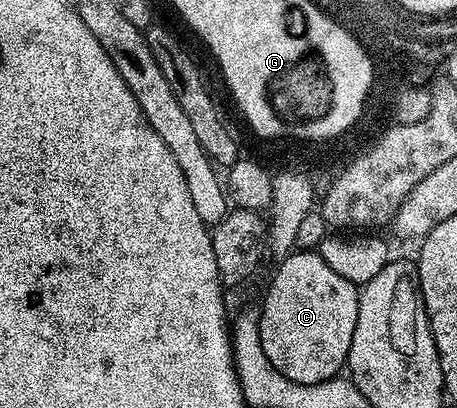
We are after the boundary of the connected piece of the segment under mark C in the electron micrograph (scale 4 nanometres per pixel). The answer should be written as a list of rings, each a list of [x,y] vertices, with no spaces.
[[[294,250],[280,261],[277,273],[265,292],[265,301],[259,304],[259,338],[263,338],[263,350],[271,366],[279,370],[291,382],[318,384],[332,380],[346,367],[355,334],[355,322],[359,314],[359,288],[347,278],[335,274],[327,262],[313,250]]]

